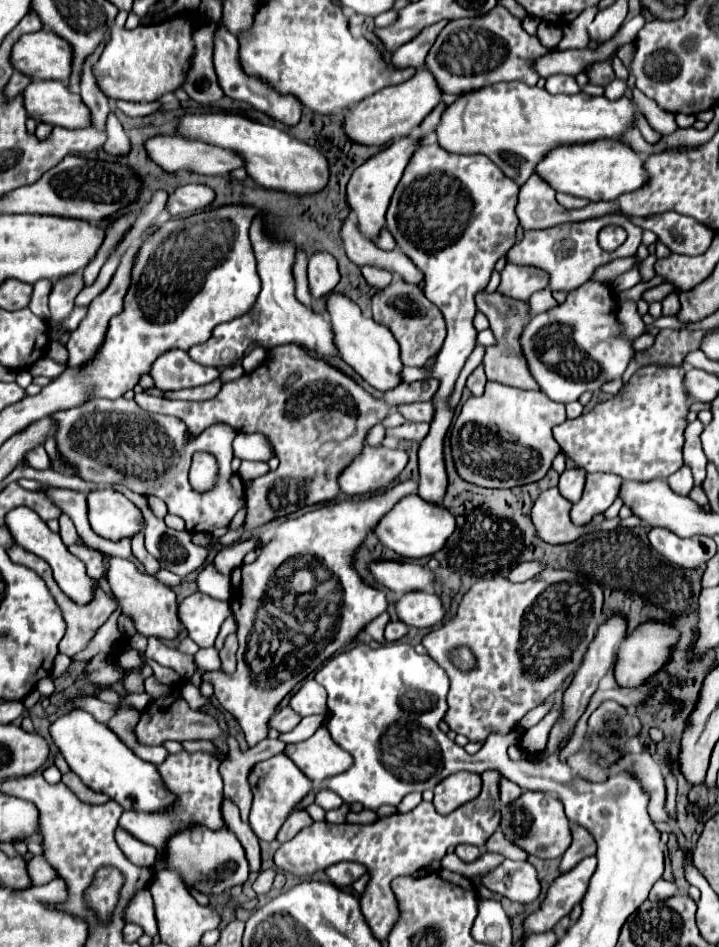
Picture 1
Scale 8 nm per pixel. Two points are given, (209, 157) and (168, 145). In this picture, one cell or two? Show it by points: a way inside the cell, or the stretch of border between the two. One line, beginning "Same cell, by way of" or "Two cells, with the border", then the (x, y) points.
Same cell, by way of (176, 145)

